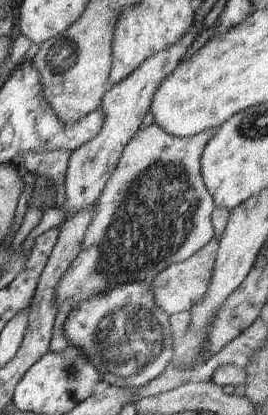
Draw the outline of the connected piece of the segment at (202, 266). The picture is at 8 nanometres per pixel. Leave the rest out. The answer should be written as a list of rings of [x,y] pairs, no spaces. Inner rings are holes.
[[[213,239],[207,246],[201,248],[196,254],[193,254],[189,260],[173,264],[169,268],[165,268],[163,272],[159,272],[149,282],[151,284],[151,290],[153,290],[155,304],[167,315],[190,310],[205,296],[205,292],[209,288],[217,252],[218,240]]]

